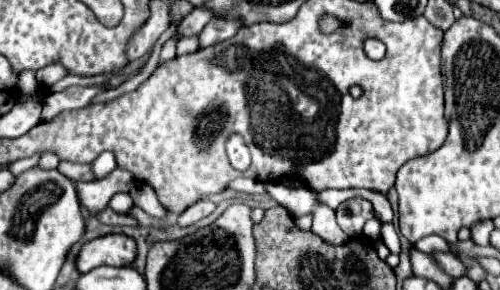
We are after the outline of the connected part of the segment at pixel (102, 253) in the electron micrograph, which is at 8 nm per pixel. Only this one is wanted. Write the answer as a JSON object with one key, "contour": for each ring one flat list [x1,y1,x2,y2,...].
{"contour":[[113,233,85,243,77,257,77,269,81,273,87,273,99,265,111,265,111,267,133,265,135,255,137,255,135,239]]}

